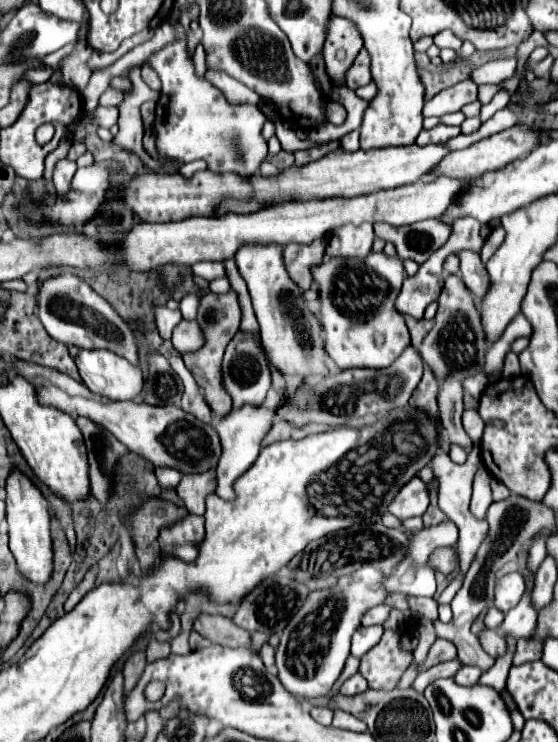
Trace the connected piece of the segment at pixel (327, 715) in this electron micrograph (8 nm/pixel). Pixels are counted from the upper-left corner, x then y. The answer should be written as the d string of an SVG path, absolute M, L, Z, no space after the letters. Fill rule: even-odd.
M314 706L314 708L310 710L310 714L312 714L312 718L314 718L316 722L320 722L320 724L324 724L324 726L330 726L330 722L332 722L332 710L330 710L330 708L318 708L318 706Z

